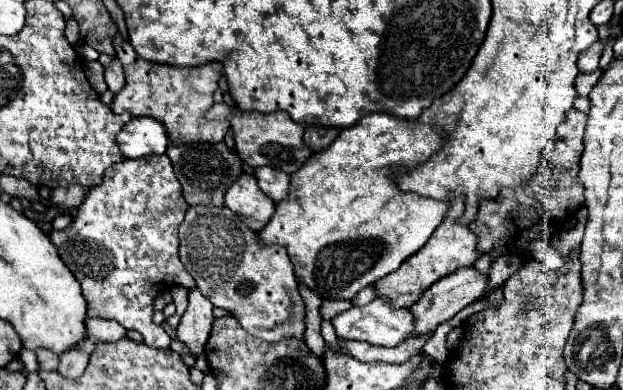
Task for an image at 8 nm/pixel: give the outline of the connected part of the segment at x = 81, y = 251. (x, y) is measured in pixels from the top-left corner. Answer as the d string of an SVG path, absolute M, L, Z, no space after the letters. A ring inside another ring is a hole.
M167 155L125 159L105 171L103 183L87 193L85 201L77 209L77 215L73 217L73 223L63 231L49 233L51 241L59 249L61 259L81 283L83 297L87 299L87 317L111 319L121 323L125 329L135 329L143 335L147 345L157 349L167 349L171 345L171 337L163 331L163 327L151 321L151 303L167 287L167 281L171 287L183 285L189 289L195 285L195 281L185 271L179 259L177 229L183 223L187 207L189 205L183 199L179 181L173 173L171 159Z

